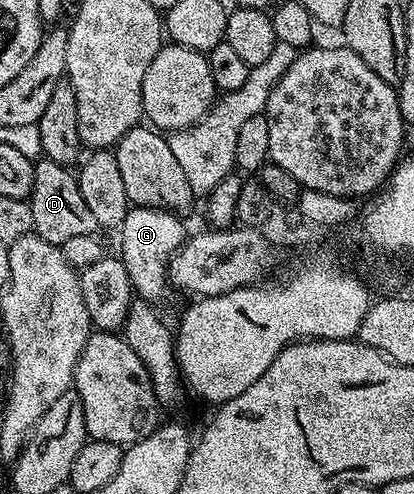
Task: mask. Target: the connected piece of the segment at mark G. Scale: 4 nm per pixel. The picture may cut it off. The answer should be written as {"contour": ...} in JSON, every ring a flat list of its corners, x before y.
{"contour":[[134,206,127,210,122,221,122,251,120,257,130,277,133,293,139,299,157,303,157,298,168,290,166,267,168,256,175,254,188,237,188,229,179,215,172,210,160,210,157,206]]}

